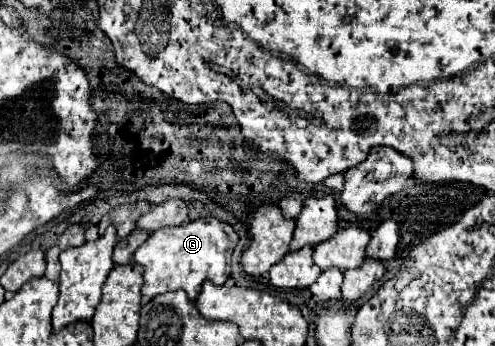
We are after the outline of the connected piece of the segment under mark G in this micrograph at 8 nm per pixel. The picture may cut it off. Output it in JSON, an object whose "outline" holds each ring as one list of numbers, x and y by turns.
{"outline":[[215,216,155,230,133,256,133,260,143,266,143,298,151,300,167,290,183,288,189,298,195,300,205,280,211,280,213,284,225,284,231,274,231,254,237,242,239,236,233,226]]}

